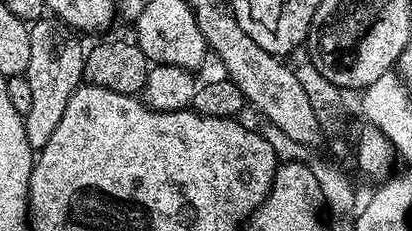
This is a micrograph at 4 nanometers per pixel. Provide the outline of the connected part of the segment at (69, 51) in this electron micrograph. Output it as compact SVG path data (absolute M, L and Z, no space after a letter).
M57 17L35 19L29 24L29 29L32 54L28 56L25 76L32 88L32 109L28 109L24 118L31 147L40 149L48 145L48 137L52 137L56 125L60 125L60 117L64 117L64 109L68 109L68 97L72 97L74 90L83 82L86 57L84 46L77 39L79 36Z

